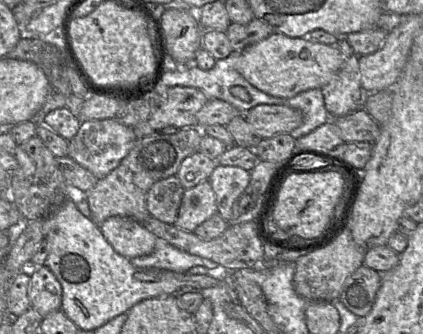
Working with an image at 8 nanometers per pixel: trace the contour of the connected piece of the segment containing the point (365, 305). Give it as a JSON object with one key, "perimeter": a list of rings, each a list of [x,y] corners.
{"perimeter":[[[362,265],[348,278],[339,299],[358,318],[365,318],[373,308],[380,285],[381,274]]]}

